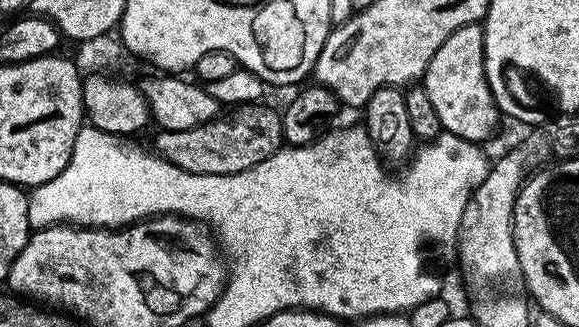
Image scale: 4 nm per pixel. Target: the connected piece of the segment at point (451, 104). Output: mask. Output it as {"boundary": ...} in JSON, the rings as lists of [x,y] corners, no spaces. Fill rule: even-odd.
{"boundary":[[[481,23],[463,25],[439,45],[435,57],[427,65],[423,86],[444,130],[472,143],[484,144],[503,122],[485,72],[485,28]]]}

